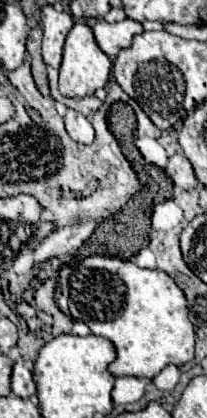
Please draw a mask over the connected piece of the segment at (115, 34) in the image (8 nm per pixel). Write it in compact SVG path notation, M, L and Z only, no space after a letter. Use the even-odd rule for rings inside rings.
M100 19L94 27L94 37L100 45L100 49L114 61L116 55L122 51L122 49L128 49L134 35L142 33L144 27L142 23L138 21L132 21L132 19L124 19L124 21L118 21L118 23L108 23L104 19Z

